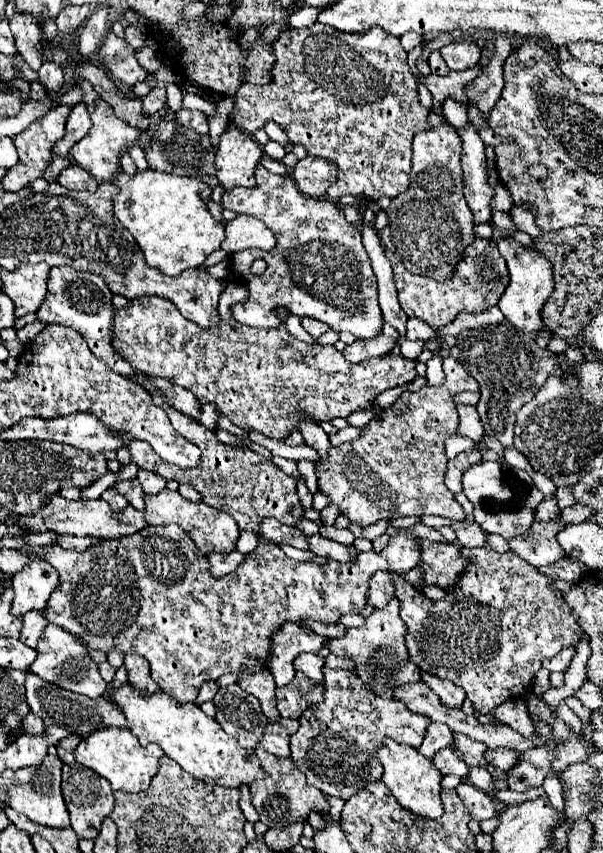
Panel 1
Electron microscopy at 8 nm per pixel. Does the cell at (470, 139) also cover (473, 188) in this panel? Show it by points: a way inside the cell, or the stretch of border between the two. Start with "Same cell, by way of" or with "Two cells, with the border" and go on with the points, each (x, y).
Same cell, by way of (473, 164)

